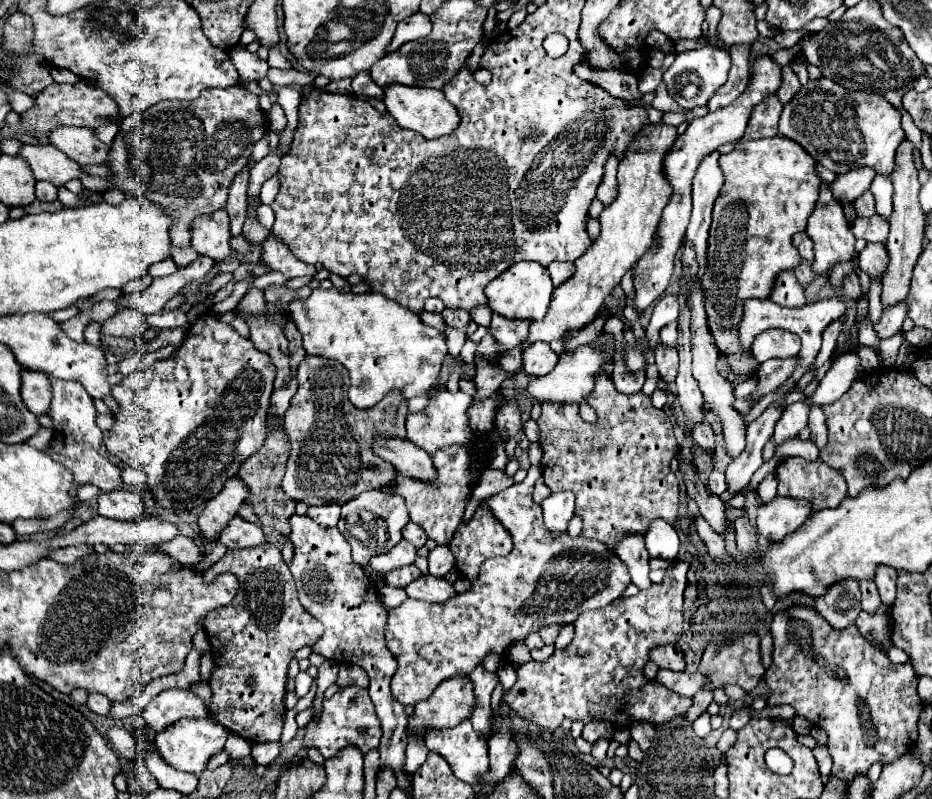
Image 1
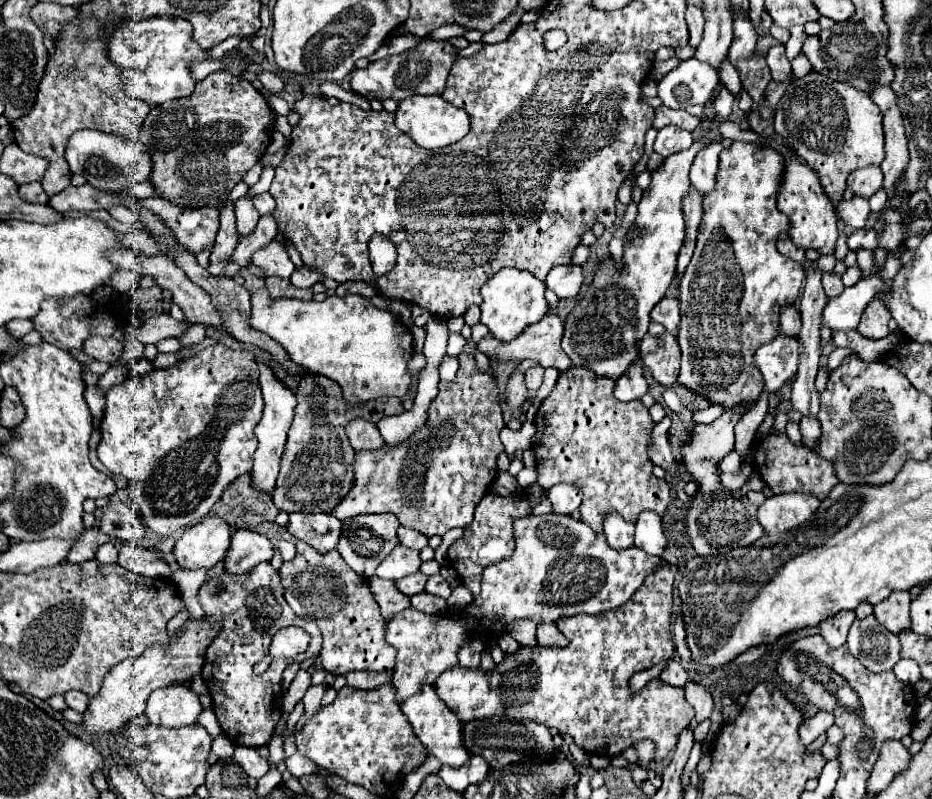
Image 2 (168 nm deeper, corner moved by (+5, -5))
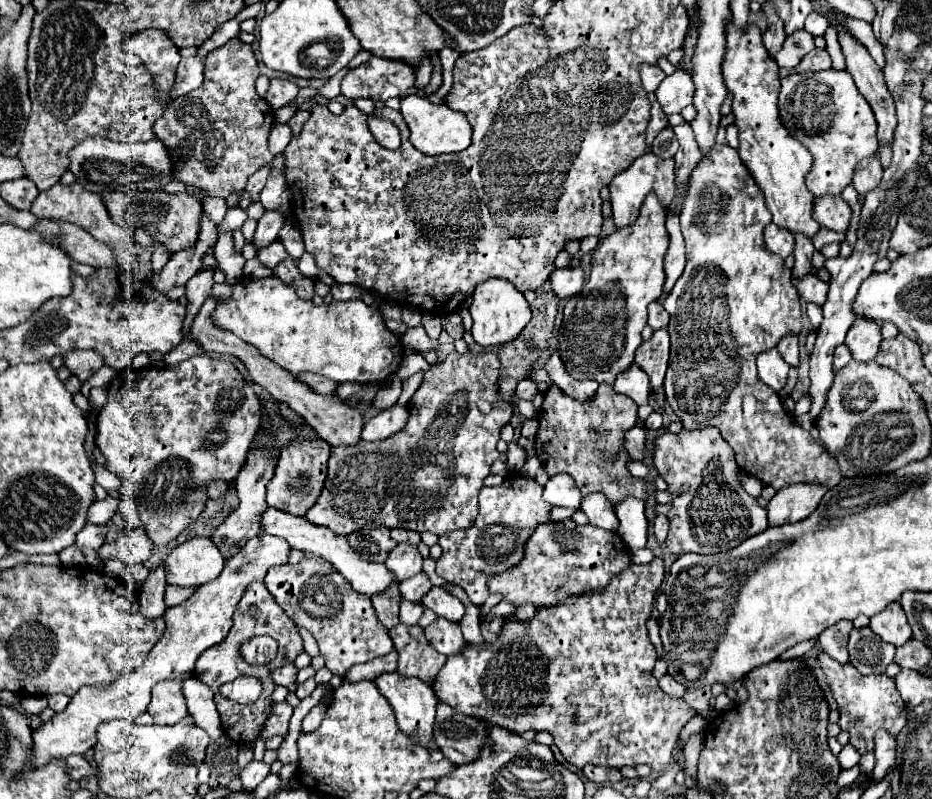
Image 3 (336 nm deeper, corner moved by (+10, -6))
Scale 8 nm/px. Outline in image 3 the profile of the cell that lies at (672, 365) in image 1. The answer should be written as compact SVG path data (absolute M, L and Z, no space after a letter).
M666 330L654 332L654 336L640 344L636 350L636 364L650 376L652 388L660 388L664 382L664 374L668 368L668 356L670 356L670 338Z

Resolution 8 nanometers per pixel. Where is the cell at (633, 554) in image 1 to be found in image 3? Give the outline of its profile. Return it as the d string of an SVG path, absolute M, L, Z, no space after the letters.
M588 494L588 498L582 500L580 510L588 516L590 524L598 526L598 528L606 528L606 530L618 530L618 518L614 514L614 506L612 502L608 502L608 498L604 494Z

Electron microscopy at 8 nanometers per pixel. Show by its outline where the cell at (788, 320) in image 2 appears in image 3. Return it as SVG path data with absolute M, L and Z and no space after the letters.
M784 336L778 344L778 352L782 354L782 358L792 366L796 368L798 366L798 338L796 336Z

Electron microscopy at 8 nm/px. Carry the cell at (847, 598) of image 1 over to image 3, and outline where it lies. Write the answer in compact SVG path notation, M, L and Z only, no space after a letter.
M842 620L842 622L836 622L834 626L826 628L826 630L820 634L820 638L818 638L822 650L824 650L830 658L834 658L834 660L838 660L838 662L842 662L842 664L848 664L846 644L848 644L848 634L850 634L850 630L852 630L852 622L850 622L850 620Z

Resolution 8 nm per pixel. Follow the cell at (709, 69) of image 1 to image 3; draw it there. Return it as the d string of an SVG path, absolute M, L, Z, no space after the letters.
M676 70L672 76L666 76L656 90L656 98L664 114L680 114L682 108L692 104L692 96L694 96L692 76L682 70Z

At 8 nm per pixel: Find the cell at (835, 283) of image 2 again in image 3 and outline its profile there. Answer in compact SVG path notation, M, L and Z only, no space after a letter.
M806 276L806 278L794 278L794 288L798 290L800 298L806 302L814 302L822 306L826 302L828 294L828 284L822 282L818 276Z

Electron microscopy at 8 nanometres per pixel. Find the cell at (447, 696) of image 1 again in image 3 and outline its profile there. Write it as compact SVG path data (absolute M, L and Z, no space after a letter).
M654 558L648 564L630 564L626 570L622 570L622 574L618 574L618 578L614 578L614 582L610 582L610 586L606 586L606 590L600 590L600 592L594 592L594 594L570 596L564 604L536 610L536 614L530 620L524 620L524 622L518 620L514 614L508 616L494 642L484 642L484 644L478 644L478 646L466 642L466 646L462 648L462 654L448 656L446 664L438 672L436 682L432 686L438 700L450 704L456 712L488 720L490 724L500 726L500 728L508 728L510 732L526 732L526 730L550 732L554 736L554 744L560 748L566 762L574 764L576 768L584 768L586 764L594 764L594 766L608 766L608 768L620 770L624 766L634 768L638 764L648 764L656 772L664 772L672 762L670 754L672 754L672 748L678 742L682 728L686 726L686 722L690 718L696 716L696 710L690 708L682 698L670 698L668 694L664 694L658 686L658 680L652 676L656 652L654 652L654 646L650 644L650 638L648 638L646 618L652 614L654 600L656 600L656 594L660 590L662 580L664 580L664 562L660 558Z

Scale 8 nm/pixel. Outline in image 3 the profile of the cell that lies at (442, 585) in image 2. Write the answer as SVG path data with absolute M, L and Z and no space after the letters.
M436 586L424 596L422 604L424 604L426 608L430 608L434 614L438 614L438 616L442 616L442 618L448 618L448 620L452 620L452 622L460 622L460 618L464 616L464 606L462 606L462 602L460 602L456 596L448 594L446 590L436 588Z

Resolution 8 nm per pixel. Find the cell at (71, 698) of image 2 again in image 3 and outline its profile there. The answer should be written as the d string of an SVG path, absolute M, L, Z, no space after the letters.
M52 694L52 696L48 696L48 708L52 708L54 712L64 710L68 702L70 702L70 698L66 694Z

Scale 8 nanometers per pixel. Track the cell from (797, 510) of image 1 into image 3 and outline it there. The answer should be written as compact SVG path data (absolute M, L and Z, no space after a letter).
M792 484L778 490L768 504L770 526L800 522L808 518L816 510L824 494L826 488L818 484Z

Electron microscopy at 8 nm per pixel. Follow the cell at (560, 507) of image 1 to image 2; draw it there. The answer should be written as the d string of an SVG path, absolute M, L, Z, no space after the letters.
M559 483L551 487L547 495L553 505L553 513L559 513L559 515L571 515L581 505L581 499L583 499L583 493L575 485L567 485L567 483Z

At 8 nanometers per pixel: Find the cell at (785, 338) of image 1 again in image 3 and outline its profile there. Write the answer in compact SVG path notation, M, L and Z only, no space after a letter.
M776 348L766 350L758 356L758 376L764 384L772 386L772 390L780 392L786 386L790 366L784 362L784 358L778 354Z

